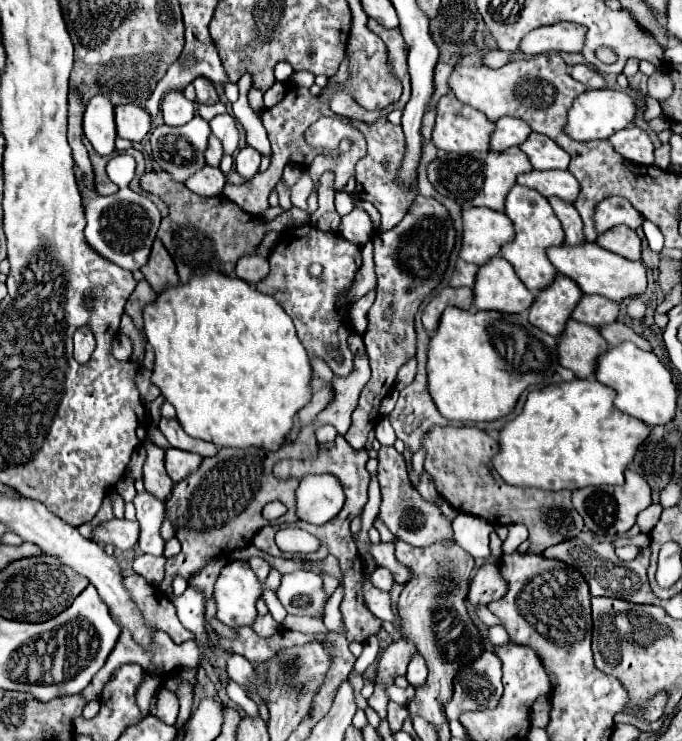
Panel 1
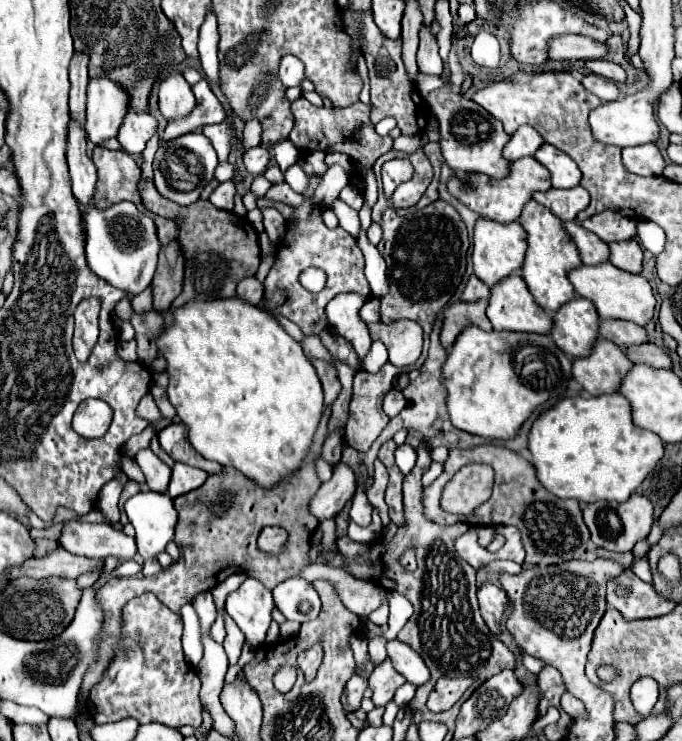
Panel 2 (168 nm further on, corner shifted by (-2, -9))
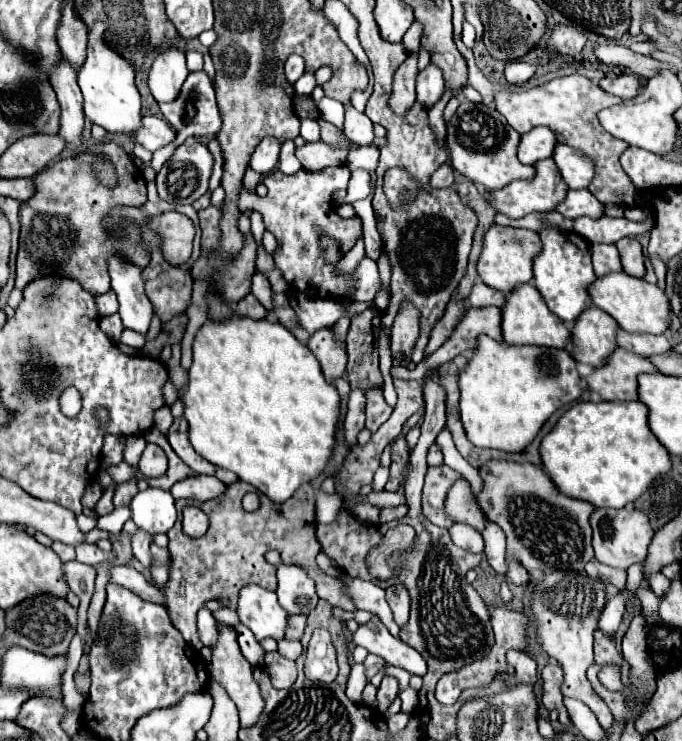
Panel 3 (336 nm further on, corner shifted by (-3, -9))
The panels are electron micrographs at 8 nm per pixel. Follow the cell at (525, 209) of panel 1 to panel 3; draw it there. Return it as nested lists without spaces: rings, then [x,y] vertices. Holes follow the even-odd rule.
[[[544,228],[540,232],[542,252],[534,258],[534,284],[548,308],[560,316],[566,324],[574,324],[578,314],[582,314],[590,306],[588,288],[596,280],[590,262],[590,244],[586,238],[580,238],[576,232],[560,232],[556,228]]]

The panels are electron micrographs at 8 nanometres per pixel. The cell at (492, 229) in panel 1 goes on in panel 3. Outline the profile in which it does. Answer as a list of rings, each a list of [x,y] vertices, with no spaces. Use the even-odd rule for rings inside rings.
[[[494,224],[484,236],[484,248],[478,260],[478,274],[486,286],[510,294],[520,284],[532,280],[532,260],[542,250],[540,236],[526,228],[510,228]]]

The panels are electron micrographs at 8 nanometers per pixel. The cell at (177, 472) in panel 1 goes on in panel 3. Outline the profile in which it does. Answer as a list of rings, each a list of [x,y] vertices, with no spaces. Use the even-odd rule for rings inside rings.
[[[192,476],[192,478],[184,478],[180,482],[176,482],[170,492],[176,500],[186,498],[186,500],[212,500],[212,498],[220,498],[220,494],[224,494],[226,484],[220,482],[214,476]]]

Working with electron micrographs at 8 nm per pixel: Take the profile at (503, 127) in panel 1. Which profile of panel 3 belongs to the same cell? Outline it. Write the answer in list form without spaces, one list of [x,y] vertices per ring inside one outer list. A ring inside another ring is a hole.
[[[534,128],[522,136],[518,146],[518,158],[522,164],[536,164],[540,160],[552,158],[556,144],[556,134],[552,130]]]

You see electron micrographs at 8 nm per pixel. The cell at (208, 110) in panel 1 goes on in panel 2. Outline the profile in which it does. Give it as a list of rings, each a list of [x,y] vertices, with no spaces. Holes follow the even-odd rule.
[[[223,120],[221,124],[205,126],[203,128],[203,134],[211,140],[213,148],[219,154],[219,160],[223,162],[229,156],[229,152],[231,152],[231,128],[229,128],[229,122]]]

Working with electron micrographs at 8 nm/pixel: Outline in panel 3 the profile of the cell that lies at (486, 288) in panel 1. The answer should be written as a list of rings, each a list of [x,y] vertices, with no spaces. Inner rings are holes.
[[[522,284],[512,294],[506,296],[506,306],[502,308],[502,332],[504,342],[510,346],[546,346],[546,348],[566,348],[570,344],[570,330],[566,324],[548,310],[540,292],[530,286]]]

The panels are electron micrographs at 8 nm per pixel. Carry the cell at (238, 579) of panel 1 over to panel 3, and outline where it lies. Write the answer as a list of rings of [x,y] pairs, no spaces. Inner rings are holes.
[[[254,584],[240,592],[238,616],[254,632],[256,640],[282,640],[288,628],[288,612],[278,604],[276,594]]]

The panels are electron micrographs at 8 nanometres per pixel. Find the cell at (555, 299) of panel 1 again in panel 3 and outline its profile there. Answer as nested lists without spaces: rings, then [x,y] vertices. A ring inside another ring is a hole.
[[[596,306],[584,310],[572,328],[570,350],[574,352],[576,362],[590,364],[594,368],[604,366],[618,348],[618,328],[618,322],[604,310]]]

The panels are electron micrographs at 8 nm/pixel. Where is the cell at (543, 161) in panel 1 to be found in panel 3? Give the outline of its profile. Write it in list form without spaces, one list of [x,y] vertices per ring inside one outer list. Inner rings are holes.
[[[558,144],[554,152],[554,162],[558,164],[562,178],[568,182],[572,190],[590,186],[594,178],[594,162],[586,154],[582,154],[580,150],[572,146]]]

